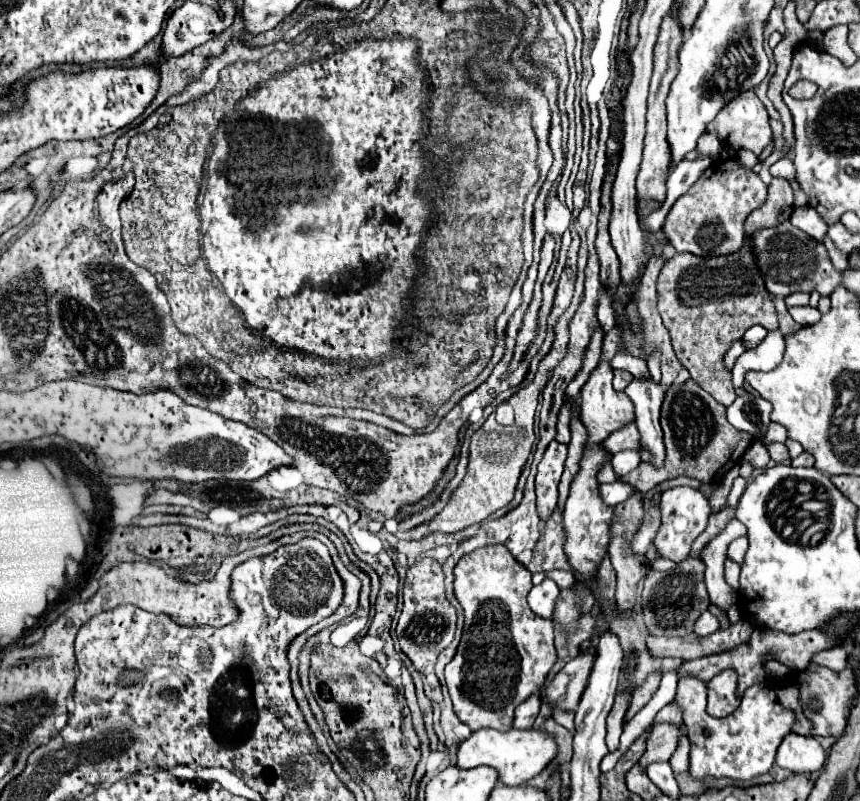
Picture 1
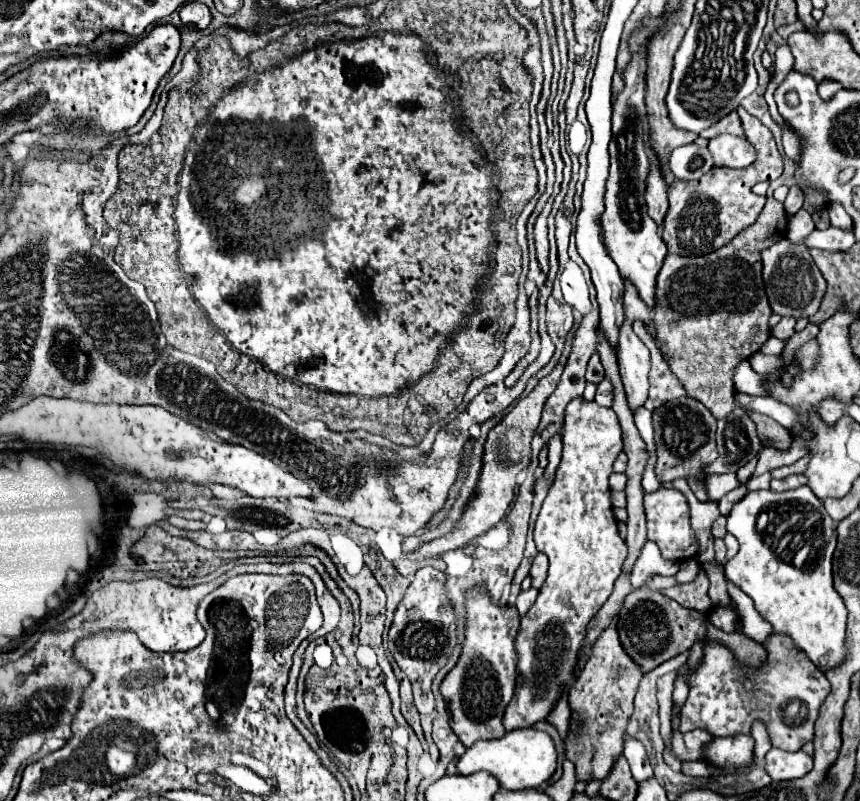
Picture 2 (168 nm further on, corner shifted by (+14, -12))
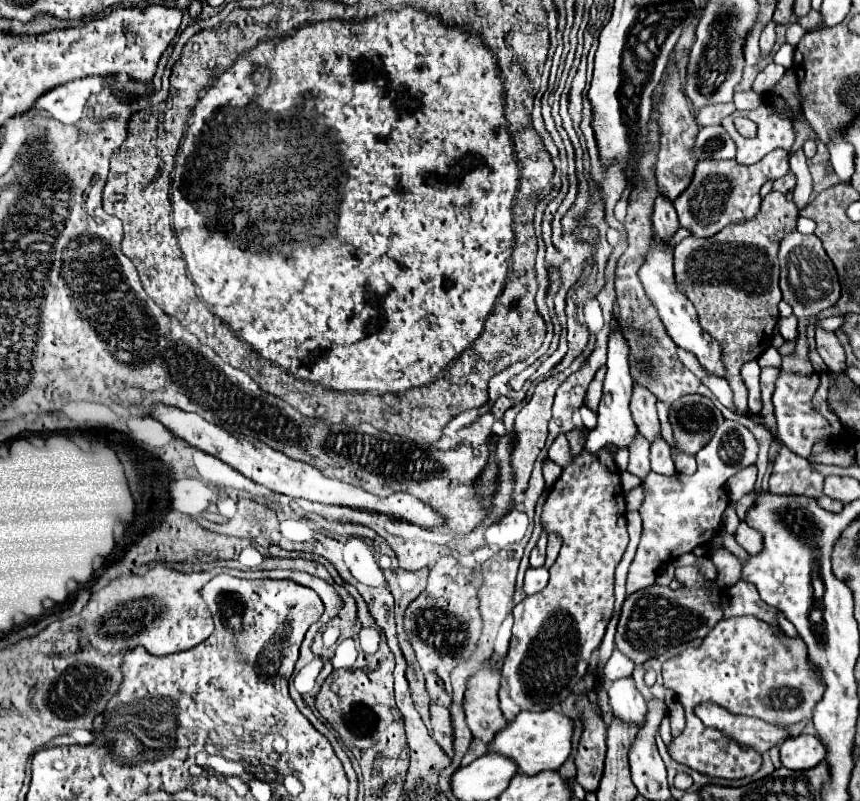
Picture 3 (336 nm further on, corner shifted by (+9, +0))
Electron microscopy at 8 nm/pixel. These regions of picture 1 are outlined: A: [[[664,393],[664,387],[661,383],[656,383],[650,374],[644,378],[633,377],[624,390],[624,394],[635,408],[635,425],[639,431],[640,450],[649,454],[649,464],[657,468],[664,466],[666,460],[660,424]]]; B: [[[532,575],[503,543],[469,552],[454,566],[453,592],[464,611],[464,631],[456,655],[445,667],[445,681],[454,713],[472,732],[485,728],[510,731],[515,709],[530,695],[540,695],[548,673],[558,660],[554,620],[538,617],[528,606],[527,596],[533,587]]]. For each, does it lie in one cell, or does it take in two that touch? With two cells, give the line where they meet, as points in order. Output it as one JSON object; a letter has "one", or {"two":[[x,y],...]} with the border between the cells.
{"A":"one","B":"one"}

